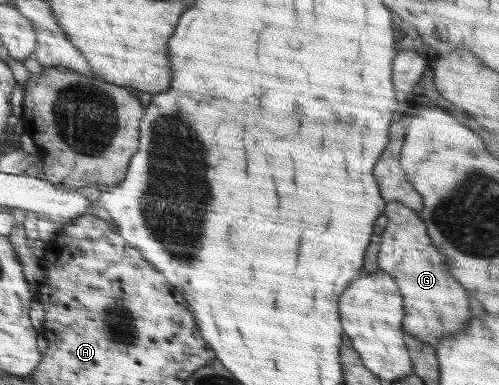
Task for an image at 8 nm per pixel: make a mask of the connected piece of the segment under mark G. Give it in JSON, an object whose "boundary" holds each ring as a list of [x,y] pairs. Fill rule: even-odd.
{"boundary":[[[390,202],[386,204],[384,215],[387,217],[387,227],[382,234],[383,240],[378,243],[378,267],[394,276],[404,297],[404,331],[436,347],[442,337],[460,331],[462,321],[466,327],[466,321],[470,319],[466,291],[454,277],[450,277],[444,255],[434,247],[426,224],[417,212],[404,204]]]}

